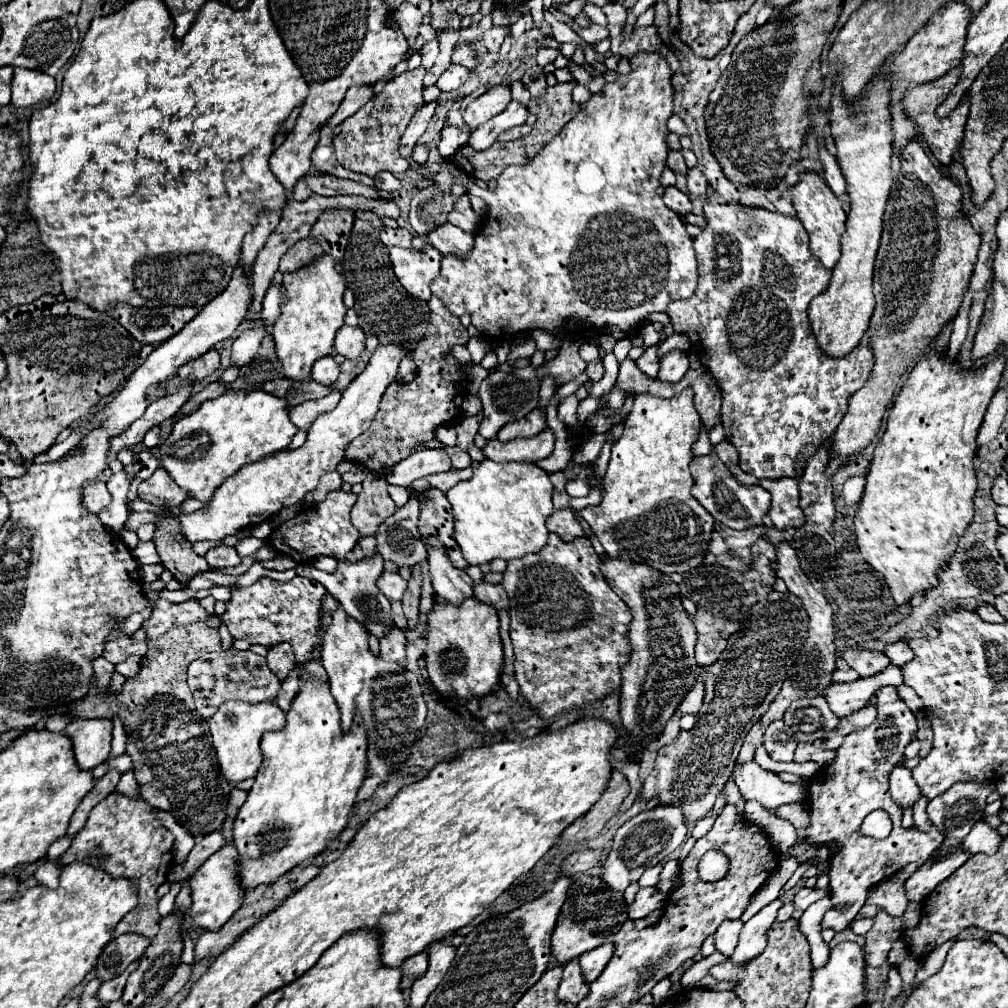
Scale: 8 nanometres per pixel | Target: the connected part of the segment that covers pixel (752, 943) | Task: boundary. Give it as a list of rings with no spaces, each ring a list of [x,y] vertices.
[[[778,900],[770,902],[754,918],[750,918],[744,924],[744,928],[740,932],[740,942],[734,950],[734,954],[730,956],[730,960],[736,966],[744,966],[764,952],[766,942],[768,942],[768,930],[776,922],[776,914],[778,914],[780,906],[782,906],[782,902],[778,902]]]

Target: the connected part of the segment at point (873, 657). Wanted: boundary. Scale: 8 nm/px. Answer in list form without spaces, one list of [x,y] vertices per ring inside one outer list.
[[[848,648],[842,656],[848,662],[848,666],[854,668],[856,672],[860,672],[862,676],[878,674],[880,670],[884,670],[890,664],[882,652],[872,652],[872,650],[864,650],[864,648]]]

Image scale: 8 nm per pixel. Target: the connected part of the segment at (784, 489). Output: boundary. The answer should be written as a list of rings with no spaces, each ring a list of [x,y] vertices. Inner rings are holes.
[[[762,480],[762,486],[772,494],[772,514],[768,514],[778,530],[800,528],[804,512],[800,508],[800,490],[796,480]]]

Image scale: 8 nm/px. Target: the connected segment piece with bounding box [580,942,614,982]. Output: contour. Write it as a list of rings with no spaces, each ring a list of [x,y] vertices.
[[[600,944],[596,950],[590,950],[588,954],[580,956],[580,966],[582,966],[582,976],[586,982],[594,982],[600,976],[600,970],[608,964],[608,958],[612,958],[614,944]]]

